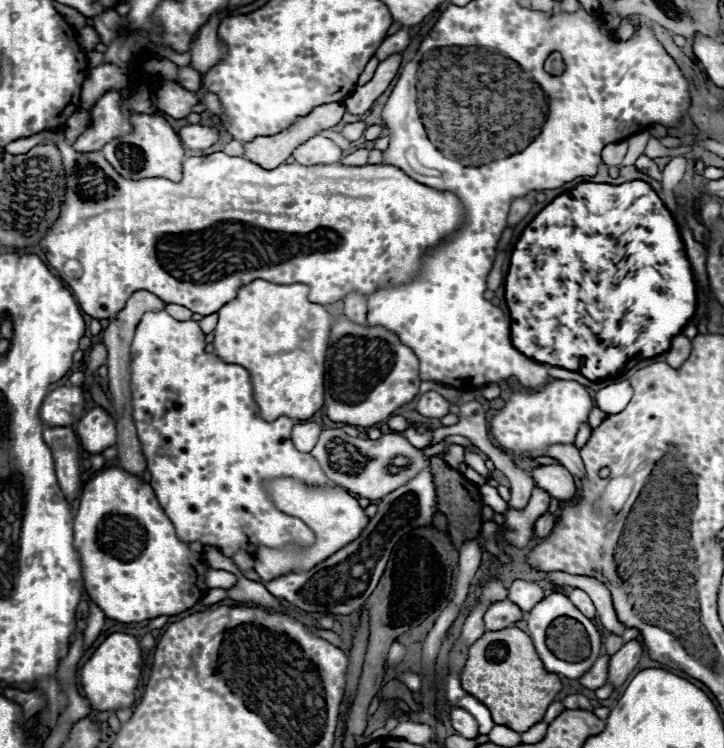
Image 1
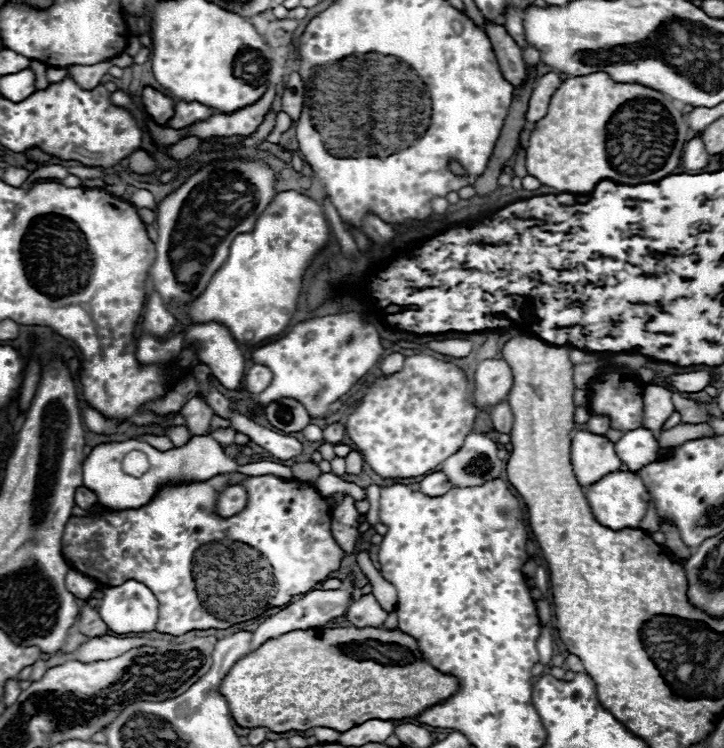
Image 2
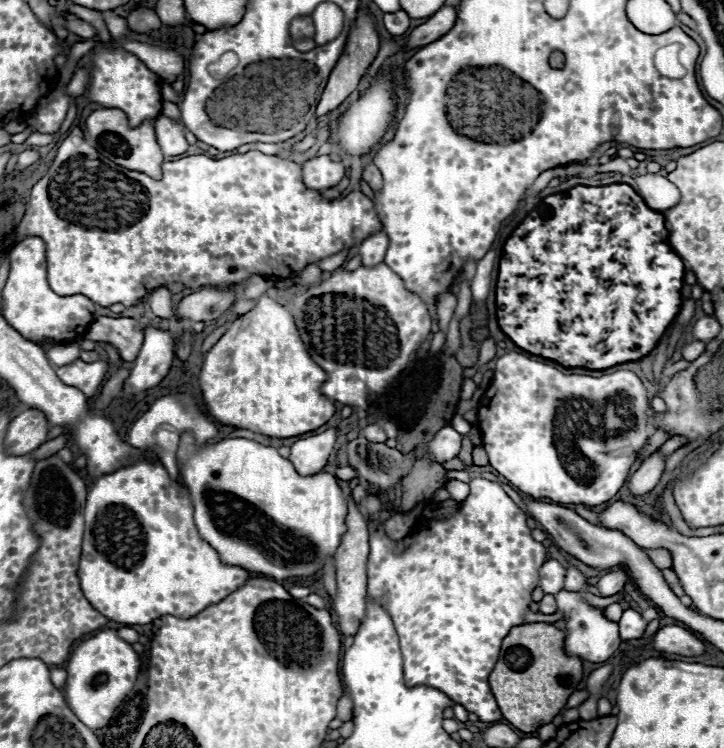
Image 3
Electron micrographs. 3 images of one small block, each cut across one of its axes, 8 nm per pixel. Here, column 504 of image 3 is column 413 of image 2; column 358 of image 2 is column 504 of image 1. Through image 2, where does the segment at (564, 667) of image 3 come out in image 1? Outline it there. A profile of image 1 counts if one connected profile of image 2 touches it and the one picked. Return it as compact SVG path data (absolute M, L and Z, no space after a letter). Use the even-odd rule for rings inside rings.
M516 626L484 632L484 636L470 646L460 680L466 692L488 706L496 724L506 724L516 732L526 732L540 722L546 714L546 708L562 690L560 678L544 670L532 638Z

